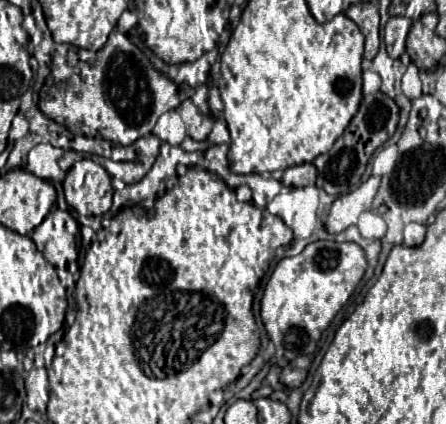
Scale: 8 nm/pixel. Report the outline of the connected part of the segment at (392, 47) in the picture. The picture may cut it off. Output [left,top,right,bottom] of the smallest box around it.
[383,16,413,58]

